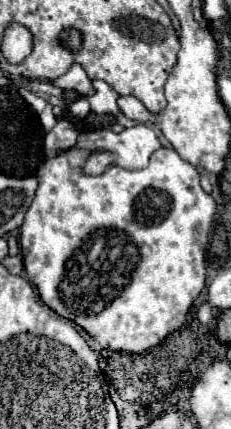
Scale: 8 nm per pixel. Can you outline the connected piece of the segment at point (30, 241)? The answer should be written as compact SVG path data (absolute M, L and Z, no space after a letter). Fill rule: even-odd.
M69 148L39 166L39 188L19 236L25 272L29 282L39 290L41 300L59 316L87 330L101 348L139 354L157 346L185 322L193 300L205 286L205 248L215 222L215 200L199 186L197 170L173 148L153 152L147 168L123 170L109 166L101 176L85 176L81 172L87 154L89 152L79 148ZM95 228L103 228L105 234L101 256L105 264L83 266L75 262L71 270L67 270L71 252L75 252Z

